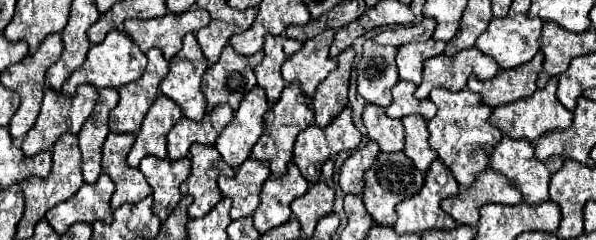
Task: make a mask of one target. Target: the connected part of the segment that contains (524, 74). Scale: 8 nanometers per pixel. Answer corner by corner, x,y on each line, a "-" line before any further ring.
537,52
531,62
521,64
519,68
501,70
491,80
483,80
483,82
469,80
467,88
479,94
481,100
489,104
491,108
505,106
505,104
533,96
533,92
537,90
535,82
541,70
543,70
543,54

